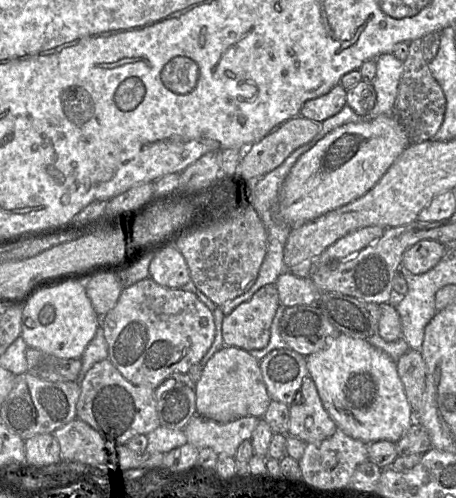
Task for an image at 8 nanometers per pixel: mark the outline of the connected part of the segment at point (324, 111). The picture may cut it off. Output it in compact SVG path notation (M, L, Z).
M337 84L327 94L306 101L300 110L300 116L322 123L346 105L346 91Z

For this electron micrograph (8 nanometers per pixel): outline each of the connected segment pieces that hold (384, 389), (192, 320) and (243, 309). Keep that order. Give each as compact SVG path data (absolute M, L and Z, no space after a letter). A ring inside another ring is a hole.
M340 333L335 338L333 338L323 349L307 356L306 361L308 375L315 382L319 397L325 410L335 422L337 428L342 430L345 434L366 444L370 444L380 440L387 440L396 443L408 432L415 420L415 414L405 394L403 383L397 371L396 362L388 354L372 346L367 339L354 338Z
M150 277L124 286L115 307L101 318L108 359L128 381L153 389L171 374L188 373L215 338L213 313L194 293L161 286Z
M275 284L261 287L249 300L224 316L222 321L224 345L245 351L265 348L279 306L279 295Z

